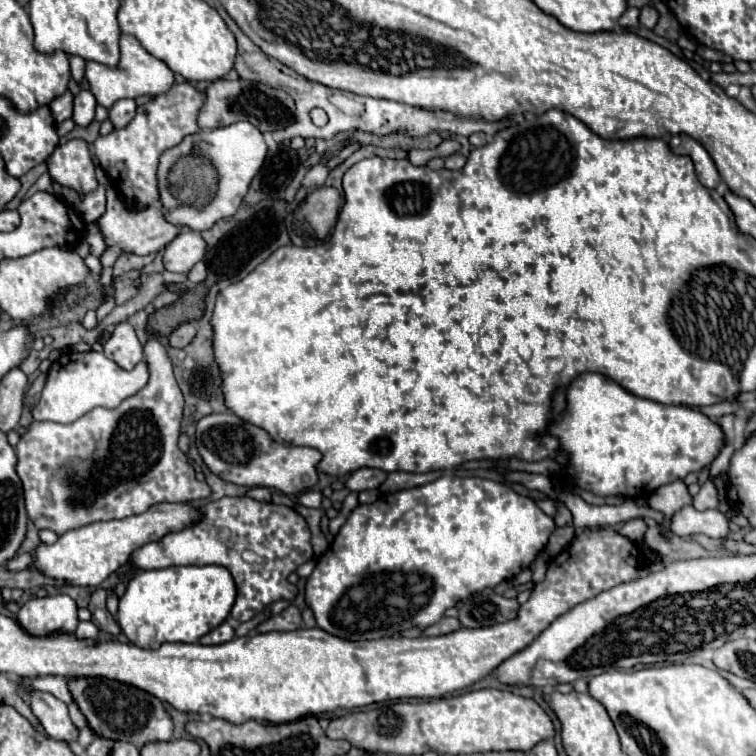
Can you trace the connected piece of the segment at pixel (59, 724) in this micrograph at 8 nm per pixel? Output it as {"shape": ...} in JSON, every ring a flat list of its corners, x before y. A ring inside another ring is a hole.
{"shape":[[31,690,29,698,31,698,31,712,37,716,43,730,51,738,67,742,75,738,75,726,71,724,67,706,61,700,57,700,49,692,39,692,39,690]]}

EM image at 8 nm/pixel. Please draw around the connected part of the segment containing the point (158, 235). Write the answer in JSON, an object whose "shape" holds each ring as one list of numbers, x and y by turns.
{"shape":[[107,188,107,212,97,220,99,224,99,230,109,246,109,250,101,256,101,262,103,262,103,274,101,274,101,284,105,286,105,294,113,294,109,286,111,282,111,266,115,262,115,258,121,254,121,252,133,252,133,254,151,254,151,252,159,252,163,250,179,232,181,232,181,226,177,224,171,224,165,214,161,212,159,206,149,206,147,210,143,212,131,212,123,198,115,194,115,188]]}

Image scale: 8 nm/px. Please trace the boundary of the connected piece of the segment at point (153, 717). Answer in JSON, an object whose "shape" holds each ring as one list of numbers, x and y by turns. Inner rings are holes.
{"shape":[[73,678,69,680,69,692,73,694,73,700,81,708,83,716,87,718,89,728,101,738,131,742,137,748,141,748,145,742,171,740,173,722,165,712,163,704,139,688,105,678,95,678,95,680]]}

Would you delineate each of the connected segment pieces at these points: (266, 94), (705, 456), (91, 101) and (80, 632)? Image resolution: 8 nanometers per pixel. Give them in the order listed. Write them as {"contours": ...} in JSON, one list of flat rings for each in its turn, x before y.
{"contours":[[[215,80,207,90,207,102,203,104,197,122,201,130,215,130,215,128,225,128,235,122,251,122,259,132,273,132,273,130,283,130,285,124,295,122,295,102,285,90,277,90,259,82,249,82,249,80]],[[581,374,573,380,567,388,567,412,559,424,551,424,549,432,569,452,571,466,567,468,567,476,573,482,577,480,577,486,601,496,625,498,649,498,657,488,683,480,689,472,701,472,719,456,725,444,725,434,713,418,689,406,665,406,633,396,601,374]],[[81,90,79,96,75,98,75,108,73,108,73,122,81,128,87,128,91,122,93,122,93,116,95,116,95,98,89,90]],[[79,622,75,634,77,634,77,638,95,638,95,640,99,638,99,630,93,622]]]}

